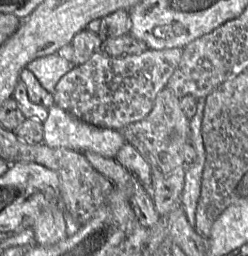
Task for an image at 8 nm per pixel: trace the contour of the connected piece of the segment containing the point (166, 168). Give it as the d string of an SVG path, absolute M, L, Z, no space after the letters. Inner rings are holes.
M165 87L157 94L151 111L144 119L118 130L150 166L150 197L160 217L167 217L180 204L186 170L182 150L186 143L190 143L189 121L180 107L180 99Z

